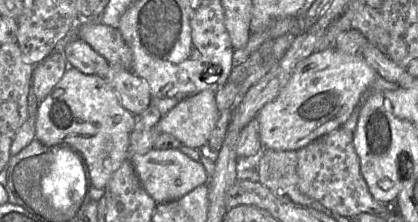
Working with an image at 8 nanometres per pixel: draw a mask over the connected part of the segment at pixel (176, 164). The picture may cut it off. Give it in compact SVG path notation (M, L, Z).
M151 149L142 155L133 155L129 160L148 195L156 204L171 202L182 198L200 185L208 184L204 167L181 153L178 149Z

